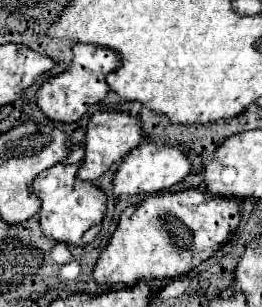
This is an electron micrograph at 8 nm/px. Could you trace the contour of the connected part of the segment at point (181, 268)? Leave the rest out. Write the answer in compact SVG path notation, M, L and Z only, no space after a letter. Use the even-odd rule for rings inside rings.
M199 188L151 196L137 206L125 208L117 230L99 254L93 278L99 286L125 284L141 280L165 280L191 272L203 260L211 258L229 234L237 228L241 206L235 198L211 198Z

